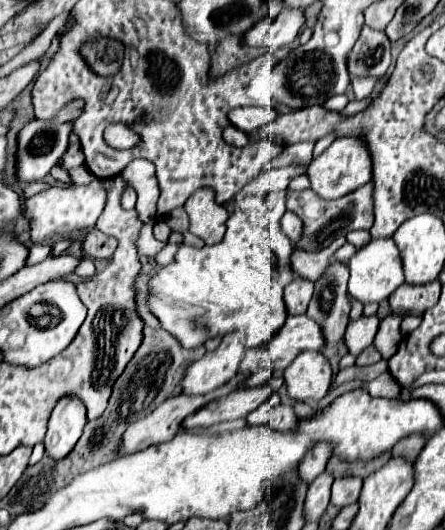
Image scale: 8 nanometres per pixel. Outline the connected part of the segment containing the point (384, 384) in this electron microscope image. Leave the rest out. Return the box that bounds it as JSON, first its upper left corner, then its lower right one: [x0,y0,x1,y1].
[368,371,400,397]

